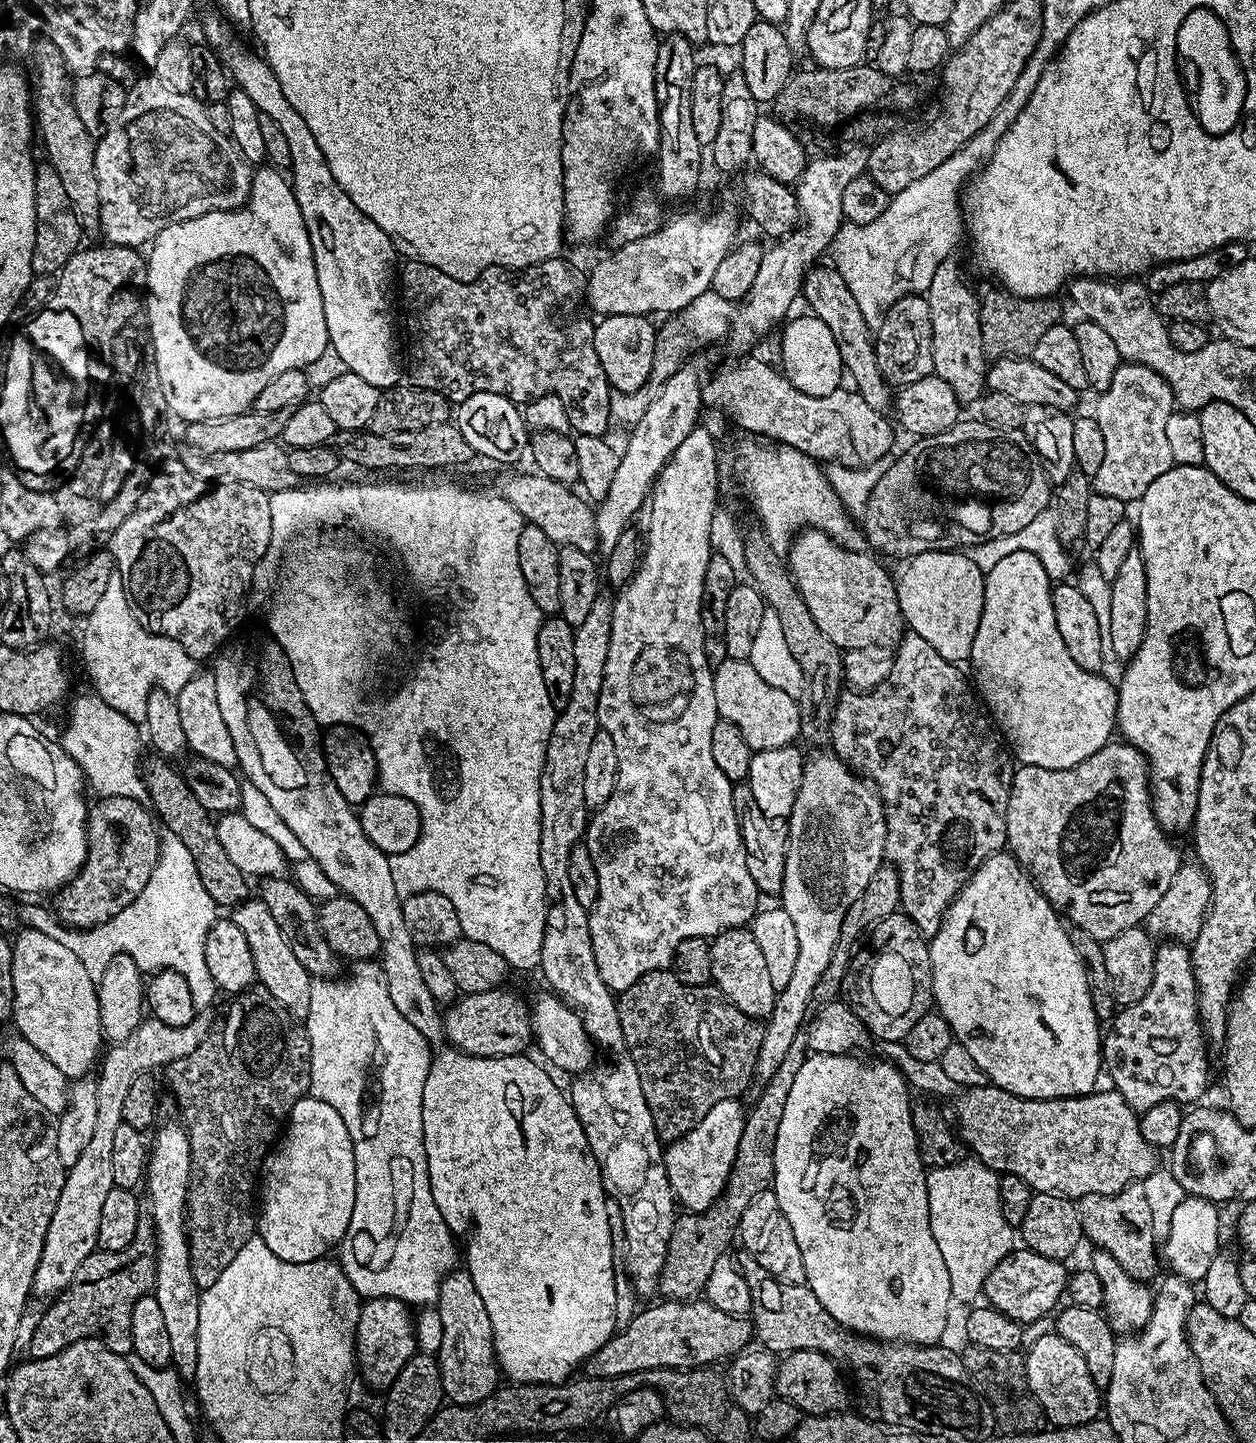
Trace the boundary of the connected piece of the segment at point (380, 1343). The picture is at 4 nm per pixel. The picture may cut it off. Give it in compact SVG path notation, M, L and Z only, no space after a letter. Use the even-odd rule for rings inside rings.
M374 1298L373 1300L364 1300L361 1303L354 1337L354 1364L358 1369L358 1376L360 1372L361 1378L370 1387L377 1388L380 1394L387 1393L394 1378L398 1378L398 1374L402 1374L402 1370L408 1365L410 1358L417 1355L417 1352L414 1312L405 1301L398 1298Z

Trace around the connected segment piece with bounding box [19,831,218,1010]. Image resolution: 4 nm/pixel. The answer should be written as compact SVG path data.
M165 831L161 835L160 853L154 866L154 874L150 874L150 882L146 882L142 894L138 894L138 898L134 898L134 902L126 906L122 914L110 918L96 928L70 930L69 925L65 924L51 907L48 908L43 908L40 904L23 905L19 909L20 919L27 927L62 942L62 946L66 946L66 950L71 950L77 956L78 962L82 962L82 967L86 969L86 974L90 974L92 980L99 981L102 978L112 959L128 957L137 963L144 974L163 972L165 968L182 974L182 978L186 978L186 986L190 986L190 996L194 998L194 1006L198 1010L210 1007L216 996L218 997L216 983L214 978L210 978L210 970L206 967L206 938L216 925L218 906L214 898L206 894L206 886L202 886L202 878L198 878L198 869L194 867L194 857L190 855L190 850L186 850L186 845L178 842L178 838L172 832Z

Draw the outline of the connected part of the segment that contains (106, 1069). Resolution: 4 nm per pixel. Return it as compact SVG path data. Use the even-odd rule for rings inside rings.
M144 1018L138 1026L138 1030L134 1030L134 1034L130 1034L130 1038L112 1044L109 1047L109 1052L107 1049L103 1053L102 1063L98 1068L100 1076L95 1077L96 1089L98 1090L98 1122L94 1126L94 1138L90 1138L86 1150L82 1150L82 1158L78 1158L78 1162L74 1162L74 1166L67 1169L62 1194L54 1206L52 1221L46 1230L46 1238L42 1246L42 1258L38 1262L38 1270L34 1274L33 1297L55 1298L59 1296L72 1283L78 1266L82 1266L82 1262L86 1262L86 1258L91 1252L97 1251L96 1239L98 1238L98 1222L102 1219L102 1205L106 1202L106 1194L110 1194L110 1190L114 1187L114 1134L118 1131L118 1126L124 1123L122 1106L126 1102L126 1093L130 1091L130 1082L134 1082L134 1078L139 1076L155 1073L157 1071L155 1068L161 1067L160 1069L163 1069L165 1066L173 1064L178 1058L186 1058L190 1054L194 1054L194 1050L198 1050L198 1046L202 1046L202 1042L207 1038L209 1031L210 1025L203 1018L194 1019L181 1028L166 1026L161 1020Z

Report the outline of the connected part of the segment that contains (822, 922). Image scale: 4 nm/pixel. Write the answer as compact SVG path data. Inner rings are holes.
M828 750L817 752L820 752L817 756L809 755L805 759L802 786L798 786L794 810L786 818L788 841L784 847L784 877L778 900L794 922L794 931L798 934L798 958L794 961L790 982L786 982L786 986L777 991L774 1010L764 1024L764 1037L758 1050L755 1075L755 1079L760 1082L770 1079L778 1070L778 1066L782 1066L782 1058L786 1058L790 1046L794 1046L794 1042L801 1035L813 1003L814 986L830 961L830 954L838 941L842 918L862 890L869 885L874 872L886 860L886 818L879 792L863 775L853 772L839 756Z

